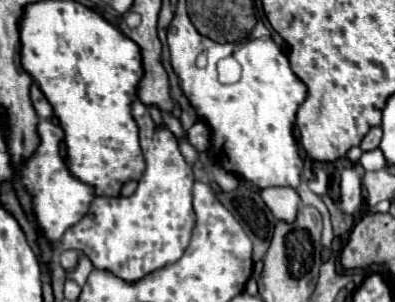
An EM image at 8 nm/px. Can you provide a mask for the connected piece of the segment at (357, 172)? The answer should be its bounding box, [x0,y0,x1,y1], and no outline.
[339,163,363,213]

